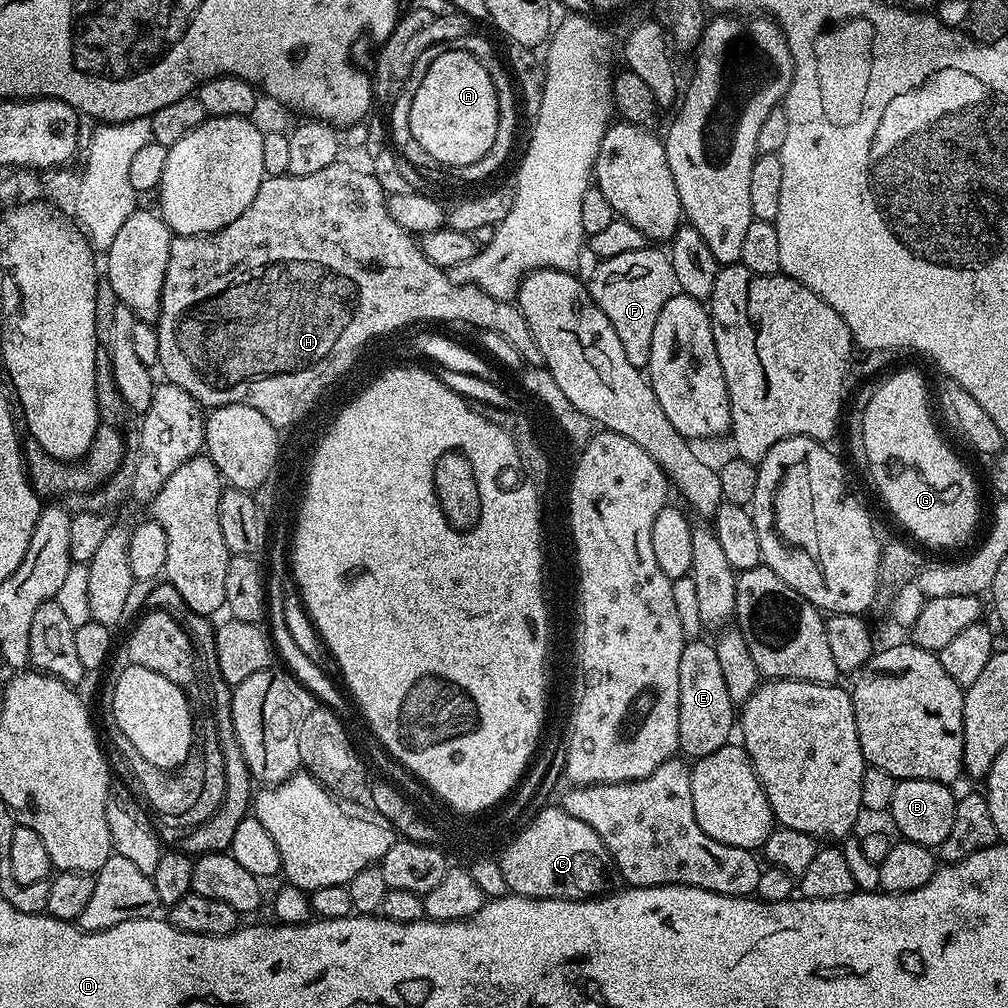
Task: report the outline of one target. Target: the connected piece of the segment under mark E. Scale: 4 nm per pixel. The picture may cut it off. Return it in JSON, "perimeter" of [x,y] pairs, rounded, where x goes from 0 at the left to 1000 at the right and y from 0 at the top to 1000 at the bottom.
{"perimeter":[[[690,633],[680,638],[677,645],[677,657],[673,657],[673,732],[674,745],[680,751],[693,752],[708,748],[717,738],[723,737],[728,730],[728,699],[724,688],[720,685],[720,676],[712,662],[712,649],[705,638],[698,633]]]}

